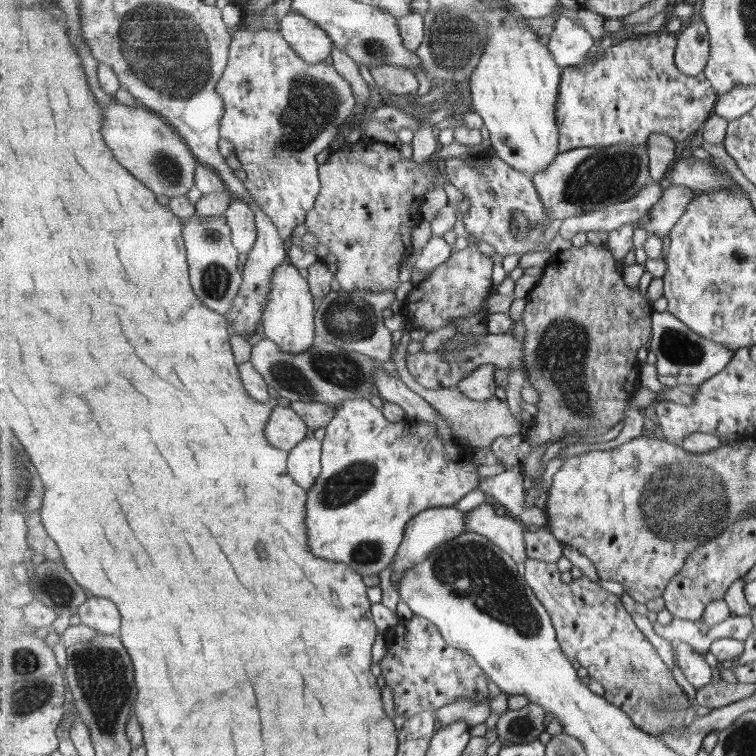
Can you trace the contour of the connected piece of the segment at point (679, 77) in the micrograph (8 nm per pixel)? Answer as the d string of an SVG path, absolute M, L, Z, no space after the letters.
M646 33L643 38L627 39L608 46L601 59L589 59L581 65L563 67L561 89L557 97L557 126L560 134L560 152L576 148L613 147L631 144L648 146L653 135L666 134L681 145L693 132L703 128L712 118L717 104L717 94L705 74L687 76L678 68L675 53L678 37L672 33Z

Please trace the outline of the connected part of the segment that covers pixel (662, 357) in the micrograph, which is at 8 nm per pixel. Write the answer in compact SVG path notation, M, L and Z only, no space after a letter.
M668 310L653 311L652 318L653 334L648 349L656 356L655 364L660 376L673 376L681 385L701 386L709 378L720 374L736 354L721 344L702 338Z

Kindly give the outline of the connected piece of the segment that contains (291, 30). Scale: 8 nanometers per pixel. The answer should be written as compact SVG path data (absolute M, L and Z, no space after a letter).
M297 11L285 15L280 31L307 64L319 64L332 56L333 39L320 25Z

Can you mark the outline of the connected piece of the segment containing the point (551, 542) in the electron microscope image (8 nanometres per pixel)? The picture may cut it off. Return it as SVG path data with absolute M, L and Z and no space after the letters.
M539 527L539 530L525 532L527 556L529 559L555 563L563 556L561 541L550 531L550 528Z

